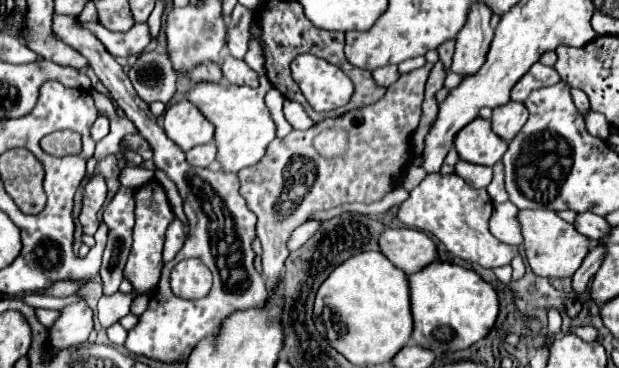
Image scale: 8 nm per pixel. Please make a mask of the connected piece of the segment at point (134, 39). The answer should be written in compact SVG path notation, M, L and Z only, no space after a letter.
M146 22L142 24L134 24L132 30L128 30L126 34L122 32L110 32L100 23L83 23L83 27L88 28L96 38L108 48L108 52L112 56L132 56L132 54L140 54L144 52L144 48L150 44L150 28Z

